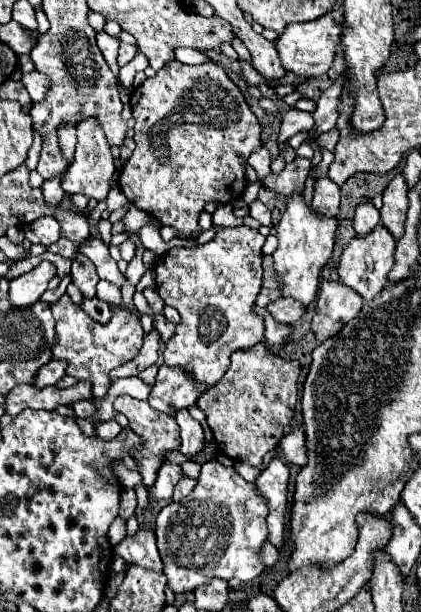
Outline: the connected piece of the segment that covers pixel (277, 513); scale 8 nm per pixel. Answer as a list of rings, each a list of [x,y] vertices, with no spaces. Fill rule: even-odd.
[[[273,458],[267,468],[263,468],[253,482],[257,492],[265,498],[269,516],[269,542],[281,548],[283,544],[283,526],[285,526],[285,512],[287,512],[287,482],[289,482],[289,468],[283,460]]]

